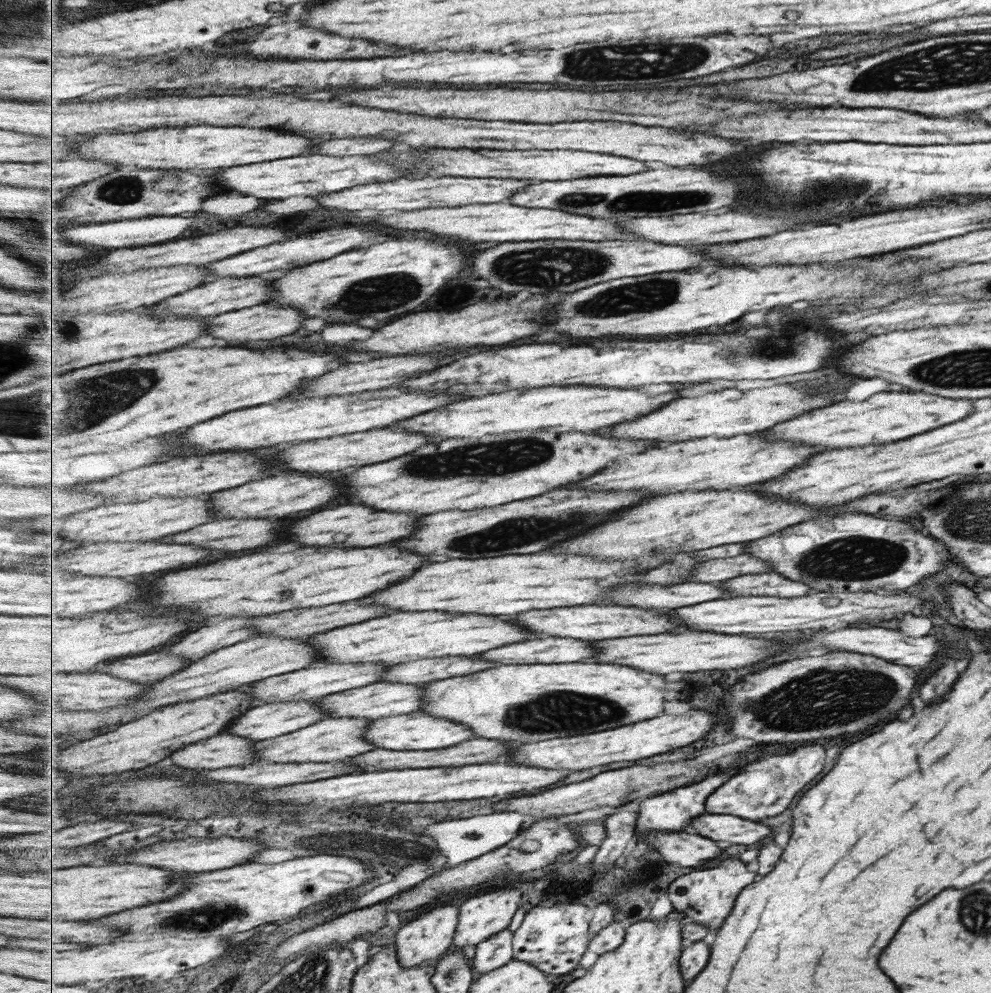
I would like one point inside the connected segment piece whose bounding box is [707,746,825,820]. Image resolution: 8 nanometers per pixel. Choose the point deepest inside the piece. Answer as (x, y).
(767, 788)

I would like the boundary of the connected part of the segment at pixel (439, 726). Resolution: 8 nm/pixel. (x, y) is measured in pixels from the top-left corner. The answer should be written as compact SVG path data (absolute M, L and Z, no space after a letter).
M415 712L402 716L381 718L371 722L366 738L376 745L376 749L387 750L439 750L447 746L457 746L465 740L473 740L475 734L471 727L451 719L432 716L425 712Z

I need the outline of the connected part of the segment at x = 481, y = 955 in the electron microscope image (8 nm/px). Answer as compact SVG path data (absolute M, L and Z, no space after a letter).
M508 928L476 946L473 960L476 977L509 964L514 958L514 932Z

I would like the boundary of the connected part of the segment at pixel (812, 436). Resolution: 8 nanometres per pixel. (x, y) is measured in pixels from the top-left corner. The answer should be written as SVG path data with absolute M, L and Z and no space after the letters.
M879 392L869 396L861 402L837 402L827 408L819 408L815 412L809 412L807 416L801 416L797 420L789 420L785 424L779 424L777 428L771 428L769 432L763 432L771 438L795 438L799 442L809 442L813 446L825 446L825 448L847 448L847 446L865 446L865 444L887 444L895 440L903 440L927 430L933 430L937 426L945 426L951 422L957 422L973 412L971 399L952 399L942 396L931 396L925 392Z

